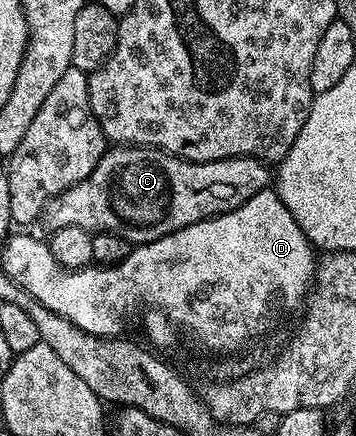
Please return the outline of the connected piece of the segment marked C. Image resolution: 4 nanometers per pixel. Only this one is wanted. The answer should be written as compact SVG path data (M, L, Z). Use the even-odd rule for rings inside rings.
M109 147L99 159L95 171L56 198L51 205L53 217L61 225L79 225L90 231L123 235L130 243L154 241L168 233L179 231L191 223L217 217L238 209L247 199L270 188L271 169L256 157L232 157L222 161L183 161L171 153L148 147Z

